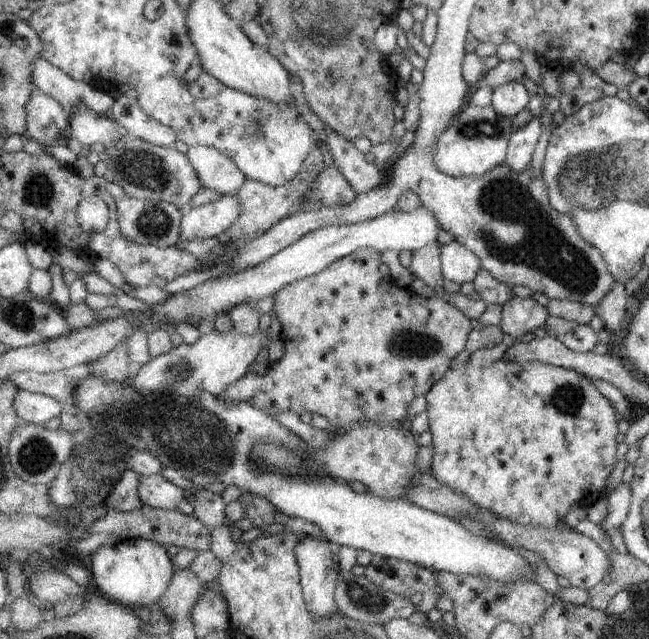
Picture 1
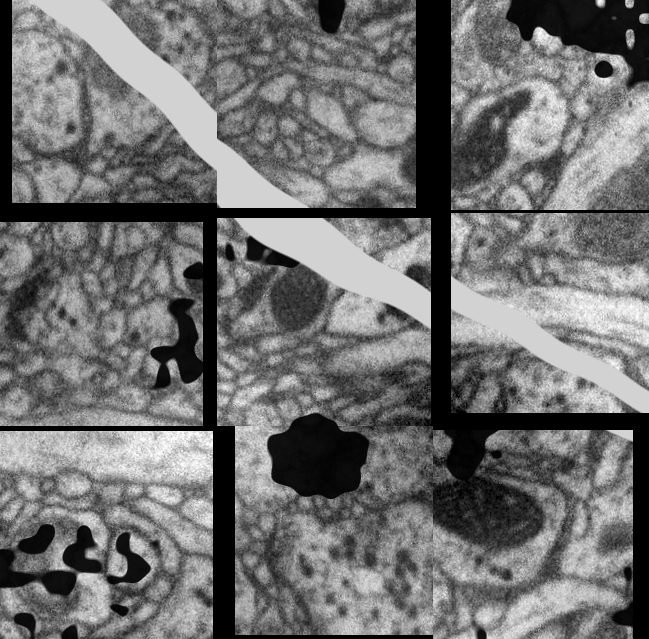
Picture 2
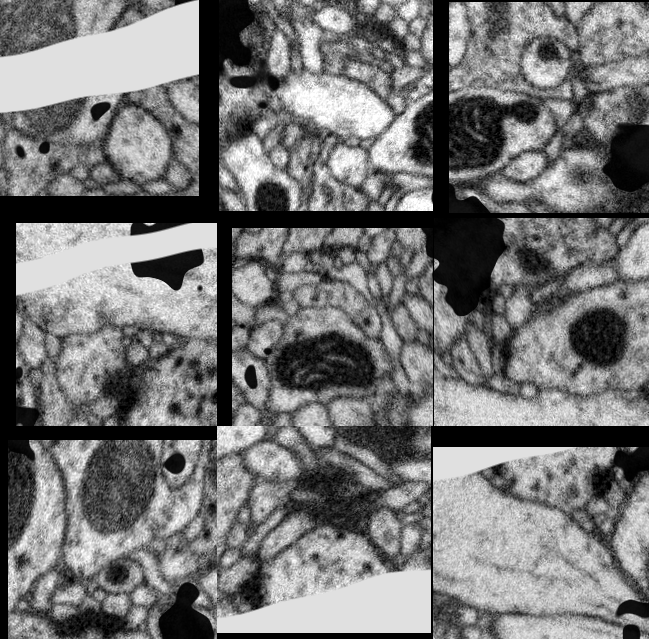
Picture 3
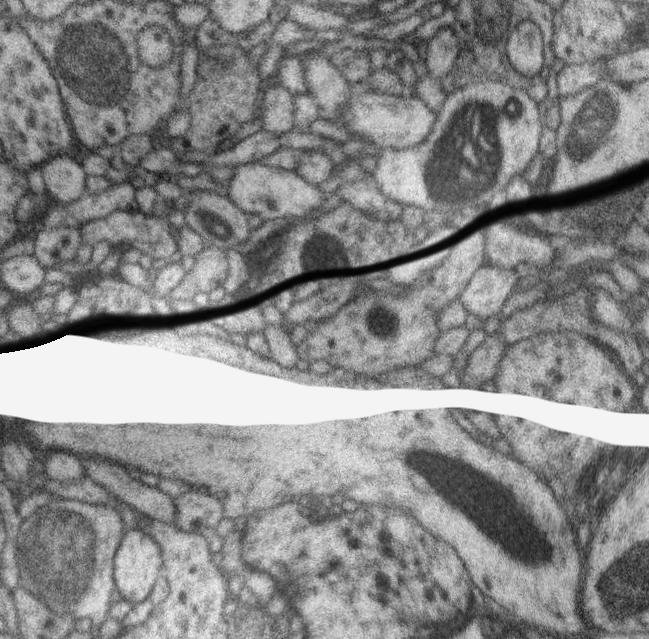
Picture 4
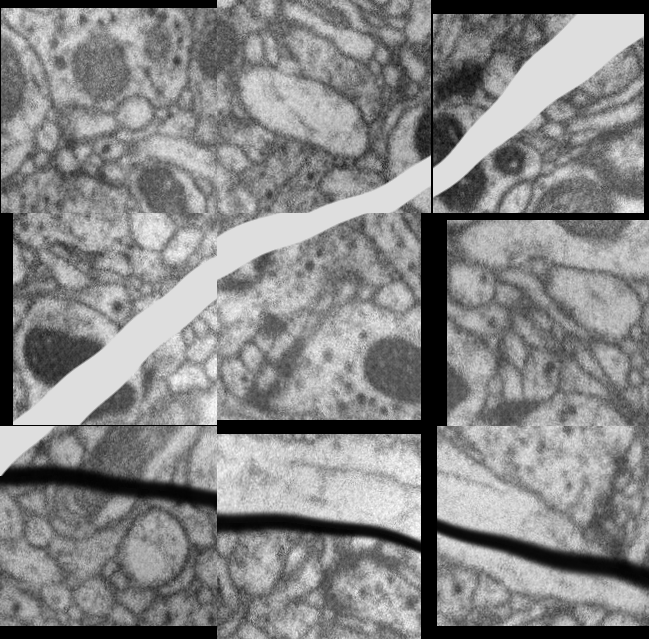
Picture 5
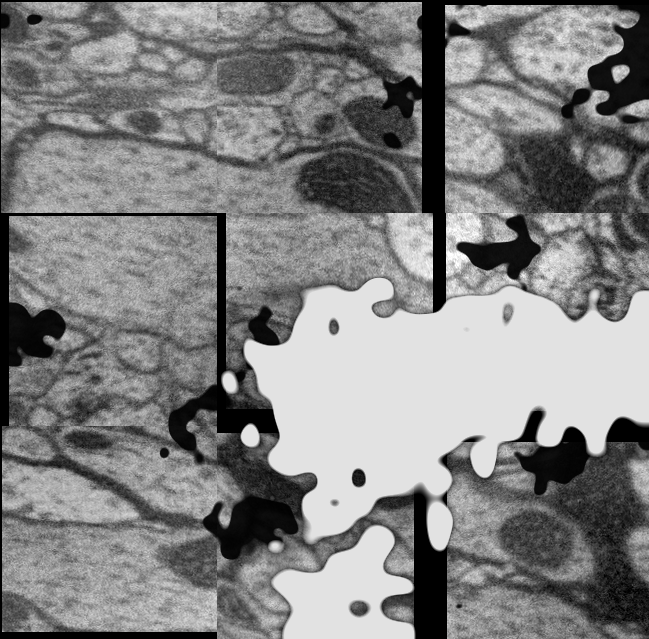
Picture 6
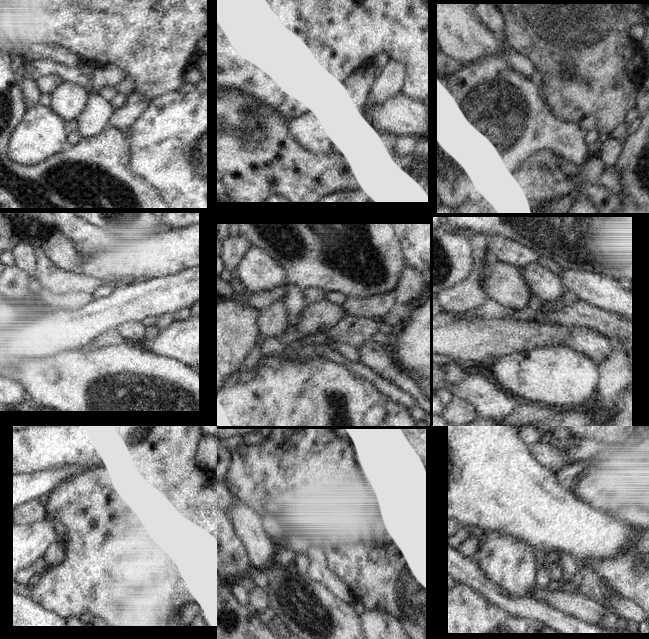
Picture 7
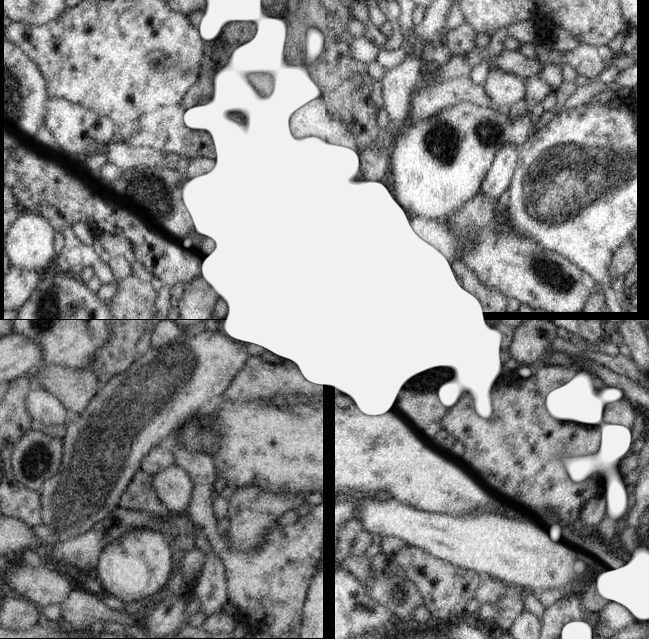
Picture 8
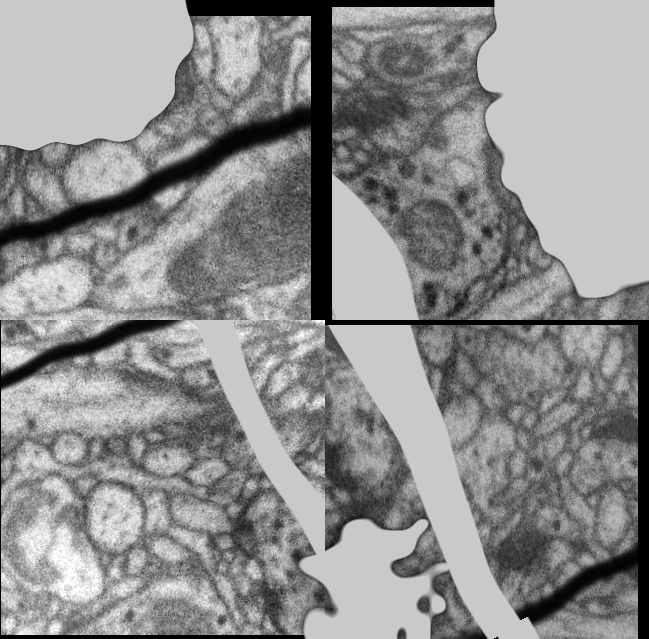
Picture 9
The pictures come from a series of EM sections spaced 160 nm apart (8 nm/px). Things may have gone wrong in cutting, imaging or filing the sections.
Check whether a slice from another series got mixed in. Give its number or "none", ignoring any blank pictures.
6

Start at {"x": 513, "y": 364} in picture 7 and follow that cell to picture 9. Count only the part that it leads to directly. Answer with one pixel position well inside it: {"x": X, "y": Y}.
{"x": 116, "y": 516}

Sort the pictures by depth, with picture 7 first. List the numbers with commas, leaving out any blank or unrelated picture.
7, 1, 8, 5, 3, 4, 2, 9

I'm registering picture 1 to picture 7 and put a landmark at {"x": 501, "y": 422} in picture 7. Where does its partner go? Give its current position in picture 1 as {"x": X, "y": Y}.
{"x": 91, "y": 615}

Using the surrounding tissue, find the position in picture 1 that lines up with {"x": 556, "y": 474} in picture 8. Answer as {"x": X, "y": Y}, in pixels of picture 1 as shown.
{"x": 546, "y": 466}

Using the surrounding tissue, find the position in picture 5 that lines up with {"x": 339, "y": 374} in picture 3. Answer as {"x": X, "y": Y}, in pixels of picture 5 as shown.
{"x": 111, "y": 413}

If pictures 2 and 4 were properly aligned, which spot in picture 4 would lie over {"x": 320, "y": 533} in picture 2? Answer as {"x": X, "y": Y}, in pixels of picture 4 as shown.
{"x": 305, "y": 519}

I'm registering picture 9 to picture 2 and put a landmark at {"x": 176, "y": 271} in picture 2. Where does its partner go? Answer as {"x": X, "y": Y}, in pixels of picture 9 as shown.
{"x": 545, "y": 577}

